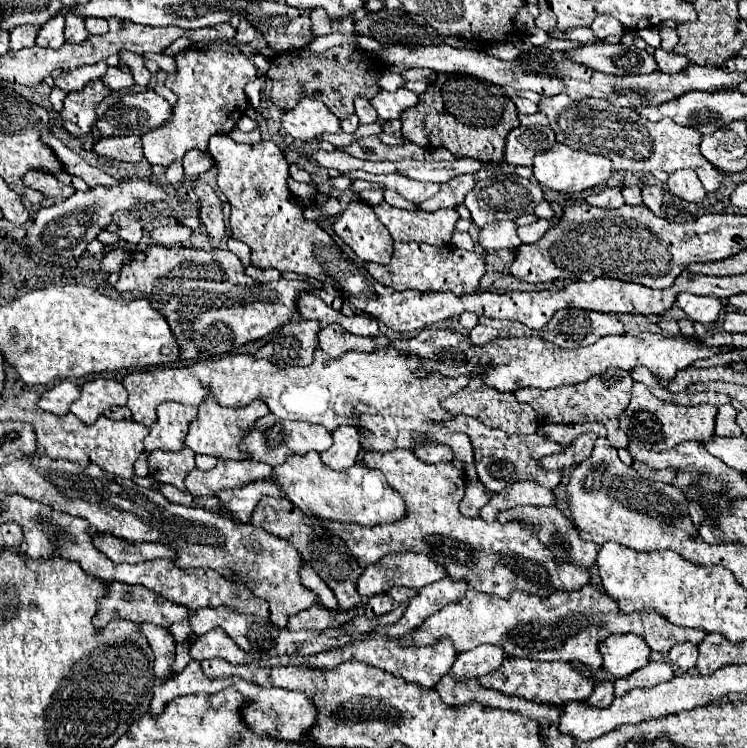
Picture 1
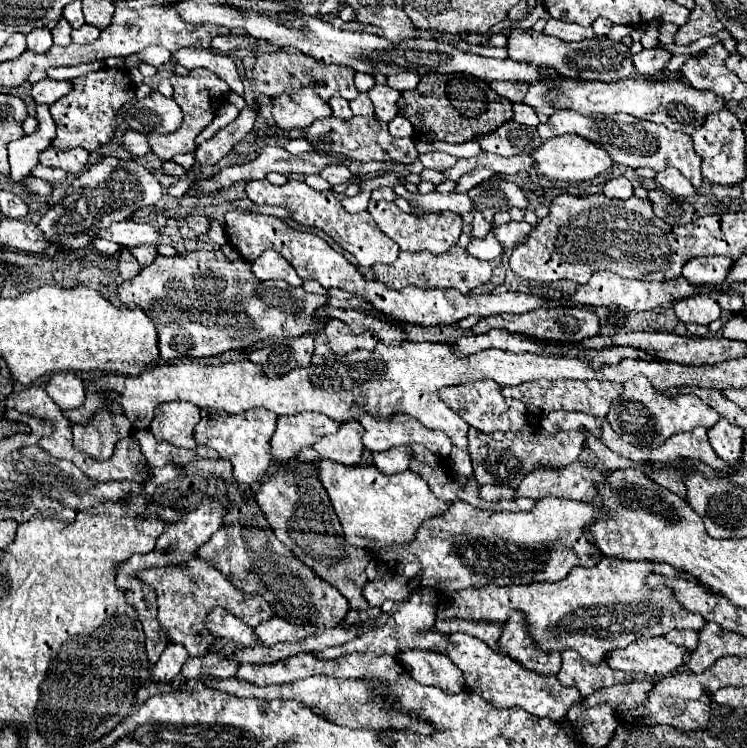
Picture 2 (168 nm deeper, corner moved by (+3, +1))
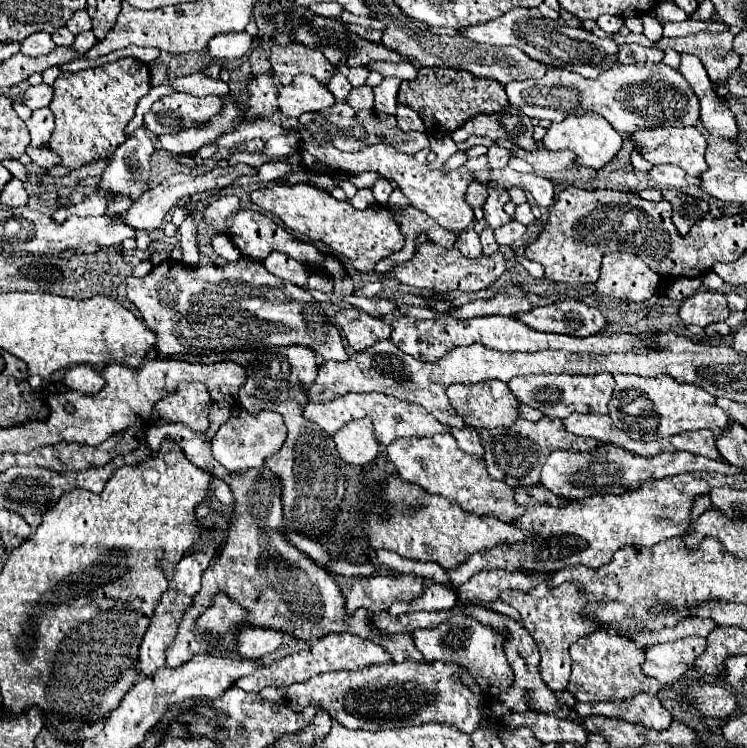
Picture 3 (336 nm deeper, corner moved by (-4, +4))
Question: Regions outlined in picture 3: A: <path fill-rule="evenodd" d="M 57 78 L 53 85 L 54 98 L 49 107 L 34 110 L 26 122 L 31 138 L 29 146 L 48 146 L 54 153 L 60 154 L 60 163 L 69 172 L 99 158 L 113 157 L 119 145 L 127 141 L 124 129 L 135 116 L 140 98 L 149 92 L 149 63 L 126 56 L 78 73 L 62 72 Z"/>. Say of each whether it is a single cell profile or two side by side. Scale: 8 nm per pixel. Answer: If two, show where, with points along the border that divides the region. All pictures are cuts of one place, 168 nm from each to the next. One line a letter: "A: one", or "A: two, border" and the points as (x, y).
A: two, border (49, 107), (54, 118), (54, 128), (49, 136), (48, 145)

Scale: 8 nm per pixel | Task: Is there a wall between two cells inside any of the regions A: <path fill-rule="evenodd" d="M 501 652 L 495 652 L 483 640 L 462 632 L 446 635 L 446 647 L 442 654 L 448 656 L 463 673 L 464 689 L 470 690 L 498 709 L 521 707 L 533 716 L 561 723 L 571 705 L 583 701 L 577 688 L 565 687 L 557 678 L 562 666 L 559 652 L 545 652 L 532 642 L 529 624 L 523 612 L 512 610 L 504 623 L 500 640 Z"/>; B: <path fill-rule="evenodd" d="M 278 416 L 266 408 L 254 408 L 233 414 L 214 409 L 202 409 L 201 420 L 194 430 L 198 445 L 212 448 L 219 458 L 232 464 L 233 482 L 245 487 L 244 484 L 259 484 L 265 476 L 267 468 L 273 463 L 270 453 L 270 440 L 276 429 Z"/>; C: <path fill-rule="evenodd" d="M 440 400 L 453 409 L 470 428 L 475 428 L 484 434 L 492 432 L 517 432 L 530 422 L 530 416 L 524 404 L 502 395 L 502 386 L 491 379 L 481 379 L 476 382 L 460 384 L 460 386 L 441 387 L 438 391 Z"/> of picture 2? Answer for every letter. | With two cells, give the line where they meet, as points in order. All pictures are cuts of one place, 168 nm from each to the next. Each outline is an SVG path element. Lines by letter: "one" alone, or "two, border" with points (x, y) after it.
A: two, border (501, 651), (536, 673), (555, 675)
B: one
C: one

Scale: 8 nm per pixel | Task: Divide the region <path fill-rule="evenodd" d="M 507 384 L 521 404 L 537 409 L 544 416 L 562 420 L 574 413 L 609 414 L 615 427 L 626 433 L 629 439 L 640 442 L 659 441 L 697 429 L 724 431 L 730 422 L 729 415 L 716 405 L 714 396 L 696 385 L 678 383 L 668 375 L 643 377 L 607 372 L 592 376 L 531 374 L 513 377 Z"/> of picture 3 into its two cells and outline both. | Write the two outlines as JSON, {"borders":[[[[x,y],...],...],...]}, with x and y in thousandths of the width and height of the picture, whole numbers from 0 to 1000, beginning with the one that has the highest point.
{"borders":[[[[803,497],[799,501],[739,501],[711,500],[692,503],[679,509],[680,519],[697,540],[707,541],[728,556],[755,560],[768,552],[811,555],[813,544],[823,524],[825,511],[819,499]]],[[[821,500],[821,504],[825,516],[813,541],[815,557],[842,587],[873,591],[933,574],[969,576],[977,564],[976,555],[959,541],[956,529],[932,515],[908,512],[894,501]]]]}

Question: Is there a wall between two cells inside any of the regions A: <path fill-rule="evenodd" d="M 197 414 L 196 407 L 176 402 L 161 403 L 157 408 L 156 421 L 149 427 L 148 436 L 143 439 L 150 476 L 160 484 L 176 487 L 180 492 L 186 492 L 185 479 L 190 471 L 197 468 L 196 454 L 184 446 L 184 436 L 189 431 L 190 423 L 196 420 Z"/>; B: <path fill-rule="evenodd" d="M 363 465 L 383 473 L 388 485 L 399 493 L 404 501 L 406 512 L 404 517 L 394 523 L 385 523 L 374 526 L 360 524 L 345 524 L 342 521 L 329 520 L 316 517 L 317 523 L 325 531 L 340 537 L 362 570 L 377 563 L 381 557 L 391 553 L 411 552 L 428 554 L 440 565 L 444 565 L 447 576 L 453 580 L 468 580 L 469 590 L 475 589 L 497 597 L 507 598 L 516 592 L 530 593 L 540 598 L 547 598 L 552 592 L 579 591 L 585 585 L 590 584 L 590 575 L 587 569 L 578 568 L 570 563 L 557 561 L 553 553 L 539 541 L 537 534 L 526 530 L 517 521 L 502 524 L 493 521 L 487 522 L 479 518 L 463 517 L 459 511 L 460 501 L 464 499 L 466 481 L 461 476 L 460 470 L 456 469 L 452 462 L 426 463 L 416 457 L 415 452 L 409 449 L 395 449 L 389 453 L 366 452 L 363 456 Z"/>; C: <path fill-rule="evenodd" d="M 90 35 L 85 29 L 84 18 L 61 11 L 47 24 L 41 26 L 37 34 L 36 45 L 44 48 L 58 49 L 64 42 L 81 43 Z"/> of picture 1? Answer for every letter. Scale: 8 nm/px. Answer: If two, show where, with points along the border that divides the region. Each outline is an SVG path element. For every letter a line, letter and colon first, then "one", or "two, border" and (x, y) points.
A: two, border (184, 446), (173, 451), (156, 449), (148, 454)
B: one
C: two, border (65, 13), (63, 28), (65, 41)

